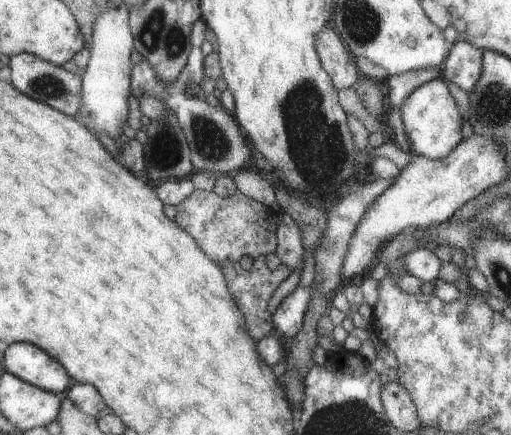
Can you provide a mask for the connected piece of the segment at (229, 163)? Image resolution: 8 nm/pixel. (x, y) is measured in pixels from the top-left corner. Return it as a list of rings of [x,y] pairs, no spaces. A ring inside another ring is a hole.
[[[197,18],[193,21],[188,59],[177,78],[170,85],[165,85],[156,76],[156,72],[147,61],[142,60],[139,64],[132,66],[130,72],[131,95],[137,100],[141,95],[153,95],[174,112],[190,148],[190,163],[195,172],[209,171],[218,176],[232,175],[234,172],[253,167],[253,159],[249,146],[247,146],[246,135],[240,128],[240,124],[236,122],[233,113],[221,107],[209,106],[205,101],[206,94],[199,86],[201,77],[204,75],[201,42],[203,42],[207,28],[203,19]]]

